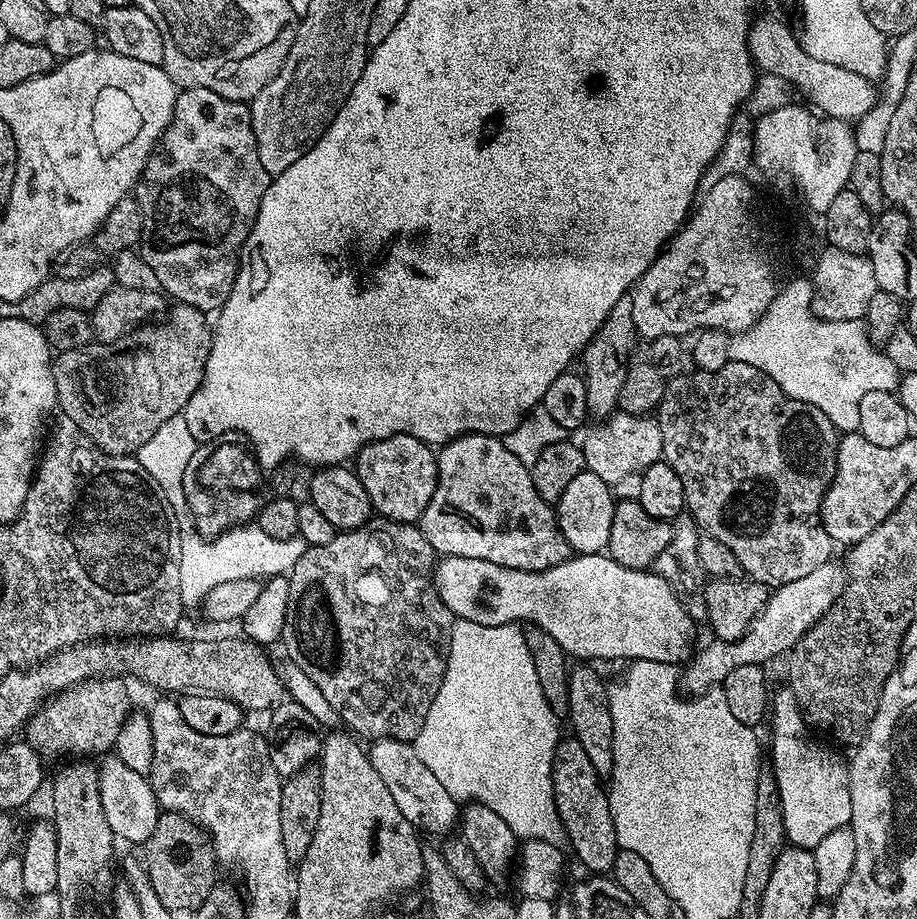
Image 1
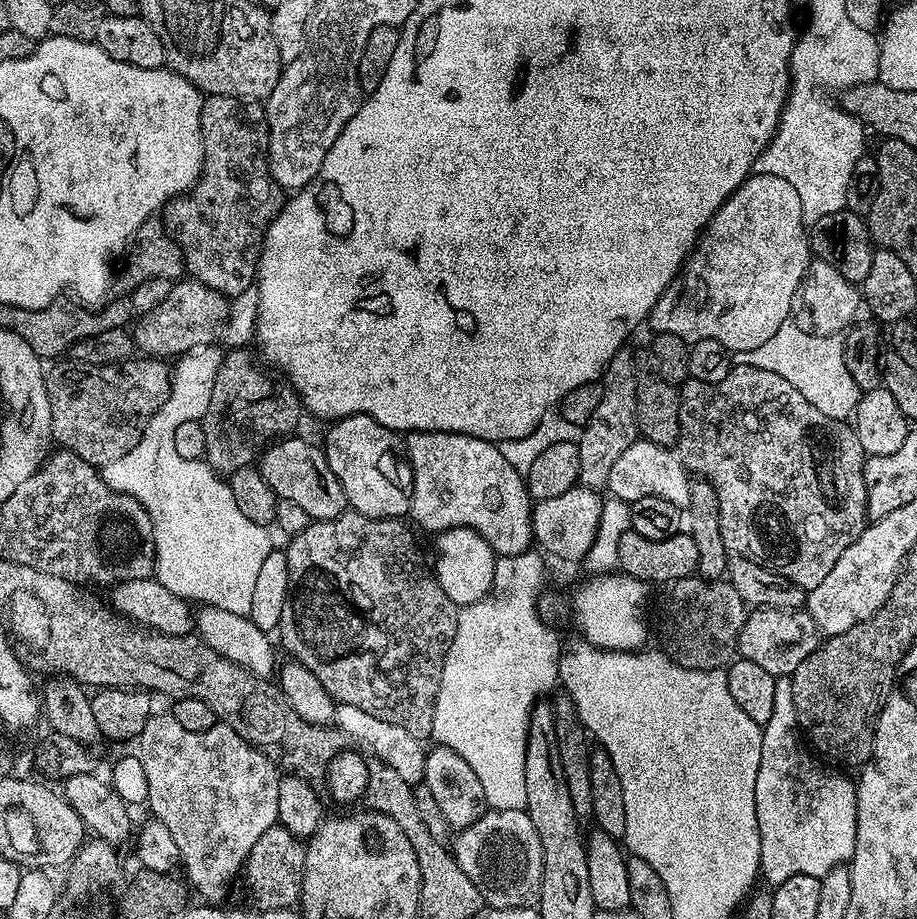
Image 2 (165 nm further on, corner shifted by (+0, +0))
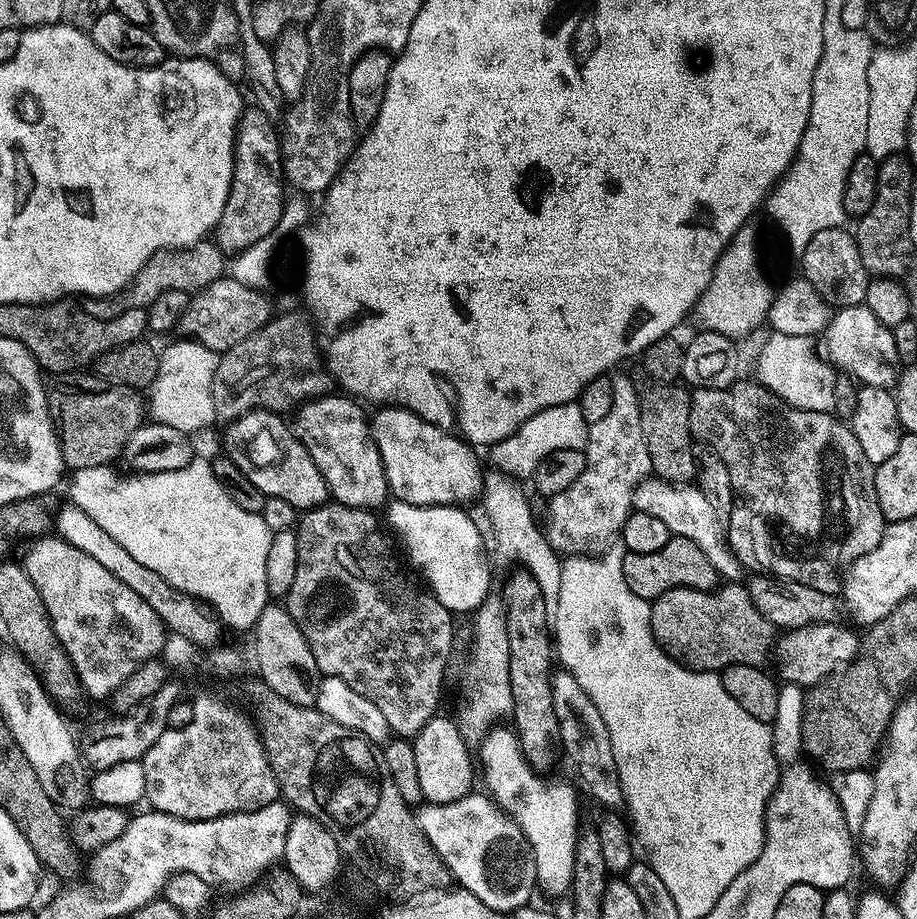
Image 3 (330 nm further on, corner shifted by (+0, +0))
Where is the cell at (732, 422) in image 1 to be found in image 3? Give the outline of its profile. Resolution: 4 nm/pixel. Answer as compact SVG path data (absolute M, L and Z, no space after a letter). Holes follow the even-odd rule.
M740 378L728 388L697 388L691 393L690 426L693 437L697 441L703 441L725 463L726 470L729 471L730 486L733 487L735 503L732 505L732 512L726 516L728 546L745 569L763 570L781 580L793 580L802 586L822 590L822 594L836 596L841 591L845 575L855 560L862 558L864 554L870 554L870 550L874 550L882 542L886 521L882 514L882 506L878 506L876 465L870 462L870 458L866 458L866 454L862 454L862 446L858 446L858 438L854 438L851 427L845 421L837 419L832 412L795 408L785 400L777 398L774 393L764 387L763 383L752 380Z

